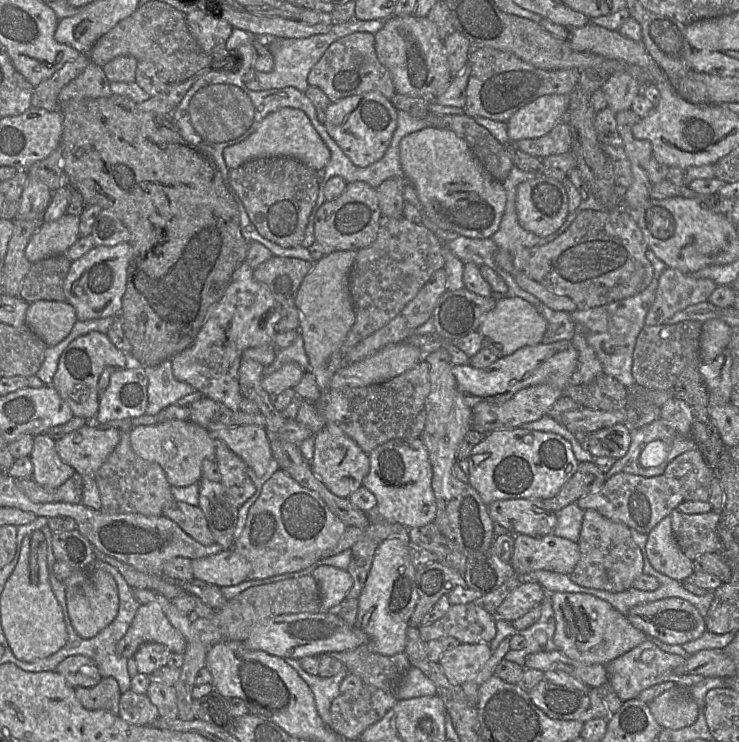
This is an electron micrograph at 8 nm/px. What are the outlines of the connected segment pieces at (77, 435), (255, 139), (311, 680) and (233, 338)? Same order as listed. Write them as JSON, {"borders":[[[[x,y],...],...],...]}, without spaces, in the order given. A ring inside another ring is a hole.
{"borders":[[[[86,424],[56,441],[60,459],[81,477],[94,477],[120,441],[117,429],[98,429]]],[[[285,107],[268,114],[245,140],[226,147],[223,156],[229,169],[237,168],[256,158],[290,157],[317,171],[325,168],[331,153],[308,116],[302,110]]],[[[285,658],[285,662],[291,666],[299,676],[307,683],[313,692],[317,712],[323,722],[330,724],[330,707],[333,700],[340,693],[340,684],[349,671],[344,668],[333,677],[324,678],[319,675],[310,675],[305,672],[297,659]]],[[[244,261],[233,273],[223,297],[204,322],[194,343],[172,357],[174,377],[192,386],[205,398],[239,411],[242,395],[239,390],[239,368],[243,352],[248,348],[273,345],[275,325],[284,310],[268,287],[253,276],[254,270]]]]}

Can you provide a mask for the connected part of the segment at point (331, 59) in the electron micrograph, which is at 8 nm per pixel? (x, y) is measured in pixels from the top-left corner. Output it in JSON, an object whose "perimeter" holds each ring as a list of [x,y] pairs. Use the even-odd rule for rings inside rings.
{"perimeter":[[[355,32],[331,43],[319,61],[310,70],[308,84],[320,88],[331,102],[370,91],[380,92],[387,99],[391,100],[396,93],[389,70],[377,58],[374,34],[370,32]]]}

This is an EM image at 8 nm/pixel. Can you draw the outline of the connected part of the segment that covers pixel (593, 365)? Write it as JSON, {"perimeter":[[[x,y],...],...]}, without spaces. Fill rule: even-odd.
{"perimeter":[[[575,333],[571,340],[578,352],[577,369],[570,382],[574,384],[590,384],[603,373],[602,365],[594,349],[587,343],[582,333]]]}

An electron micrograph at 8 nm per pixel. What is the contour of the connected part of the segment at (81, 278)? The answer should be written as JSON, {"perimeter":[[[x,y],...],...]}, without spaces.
{"perimeter":[[[120,243],[116,246],[95,246],[72,262],[64,282],[64,292],[66,301],[76,311],[78,321],[103,319],[120,314],[131,256],[130,243]]]}

